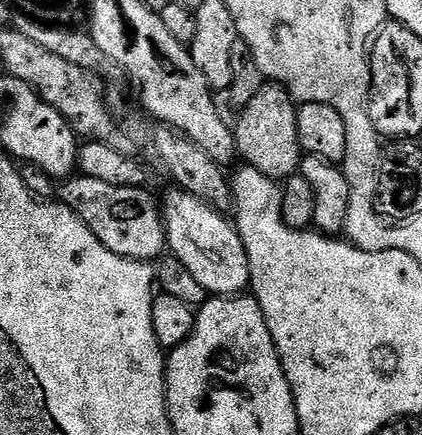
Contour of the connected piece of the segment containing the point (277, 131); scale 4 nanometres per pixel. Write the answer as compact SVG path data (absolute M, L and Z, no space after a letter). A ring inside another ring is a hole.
M272 81L262 82L259 93L255 93L255 97L251 97L251 101L247 101L247 105L240 108L238 115L241 116L238 117L237 123L235 122L233 127L238 156L248 166L259 169L259 173L263 173L268 179L284 181L298 174L303 152L299 141L299 129L297 128L297 108L298 104L289 96L289 88Z

